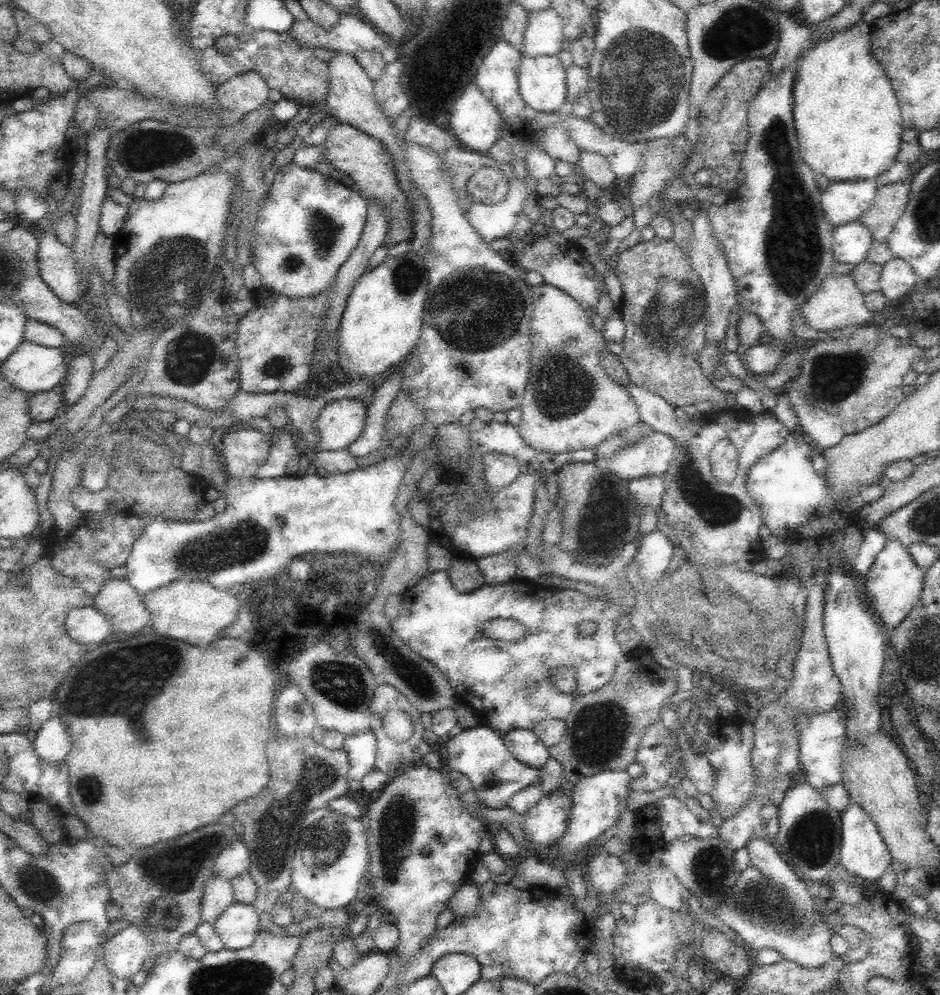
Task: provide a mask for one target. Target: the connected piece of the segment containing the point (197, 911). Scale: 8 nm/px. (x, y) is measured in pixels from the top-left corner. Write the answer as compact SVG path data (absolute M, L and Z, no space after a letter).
M216 824L202 826L200 830L172 838L170 842L157 842L152 846L145 846L136 850L128 862L113 866L112 870L105 876L109 900L120 905L123 915L130 924L142 929L154 943L155 956L149 959L143 967L147 972L154 967L156 958L160 958L162 953L178 949L181 938L187 934L194 934L198 925L203 923L202 896L205 884L213 877L214 860L226 844L228 844L228 838L216 838Z

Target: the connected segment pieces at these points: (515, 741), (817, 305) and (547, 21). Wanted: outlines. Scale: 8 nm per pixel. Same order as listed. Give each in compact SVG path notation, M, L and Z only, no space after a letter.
M517 729L504 734L503 743L519 762L534 769L542 769L551 758L533 730Z
M851 272L847 274L834 273L822 280L818 290L815 290L810 298L807 298L799 312L804 316L810 328L816 328L822 332L838 328L848 331L876 316L873 310L866 307L864 296L865 294L858 289Z
M551 8L530 14L524 34L522 53L534 56L556 55L562 51L564 33L560 16Z

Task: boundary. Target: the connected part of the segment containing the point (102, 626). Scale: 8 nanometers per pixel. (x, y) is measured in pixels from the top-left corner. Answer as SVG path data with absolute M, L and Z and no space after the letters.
M93 606L76 607L70 610L65 620L64 628L70 638L79 643L100 644L108 636L112 636L110 621L102 611Z

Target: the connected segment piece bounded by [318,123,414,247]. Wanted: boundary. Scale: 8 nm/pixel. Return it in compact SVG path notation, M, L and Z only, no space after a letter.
M337 123L318 147L323 151L326 161L332 165L332 169L338 168L341 174L345 174L348 182L358 184L361 190L360 194L364 198L378 199L385 205L391 217L391 226L385 241L386 246L390 247L392 244L398 244L404 240L412 240L414 223L410 221L408 216L411 206L406 194L398 185L396 169L392 163L393 158L382 142L354 128L354 126Z

